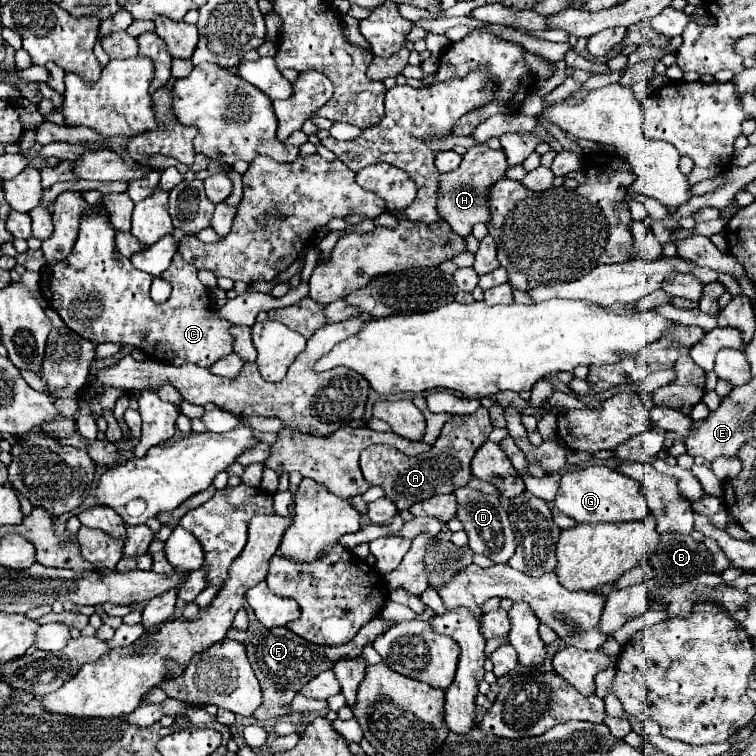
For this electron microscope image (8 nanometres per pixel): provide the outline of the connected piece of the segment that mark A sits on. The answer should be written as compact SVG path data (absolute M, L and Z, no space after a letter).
M480 406L474 414L468 416L454 414L444 424L436 444L422 456L410 458L392 446L376 444L368 446L362 452L360 468L368 484L380 486L386 492L386 498L390 498L398 506L398 510L408 510L412 504L426 500L434 494L450 494L452 490L466 486L466 482L472 478L470 460L476 454L476 450L488 440L490 432L492 424L488 418L488 410Z

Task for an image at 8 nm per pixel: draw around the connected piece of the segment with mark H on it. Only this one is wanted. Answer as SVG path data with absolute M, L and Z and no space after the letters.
M474 146L470 148L462 164L448 174L448 180L438 180L438 214L444 222L450 224L450 228L460 234L468 236L472 234L474 224L478 222L490 222L490 208L488 208L488 194L490 188L504 178L506 174L506 156L502 150L490 150L488 146Z

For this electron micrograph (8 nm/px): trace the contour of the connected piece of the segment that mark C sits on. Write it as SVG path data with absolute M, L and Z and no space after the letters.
M84 216L80 224L80 234L74 244L74 252L50 268L46 266L40 272L40 292L46 302L60 314L64 324L74 330L78 336L102 344L102 342L116 342L116 344L130 344L142 350L152 360L162 360L172 366L182 366L186 362L198 364L202 368L210 368L210 364L218 362L222 356L232 352L232 336L230 336L230 322L214 316L214 308L210 302L210 292L198 280L196 268L186 264L180 254L172 258L170 268L160 276L172 284L172 294L164 304L154 304L150 298L150 284L154 276L136 270L128 258L116 254L114 246L114 228L108 222L108 216Z

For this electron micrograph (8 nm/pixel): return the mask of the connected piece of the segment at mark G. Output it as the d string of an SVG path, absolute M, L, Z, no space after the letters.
M586 466L578 472L562 472L554 504L562 514L576 522L632 522L644 520L650 512L646 498L640 492L640 484L606 466Z

